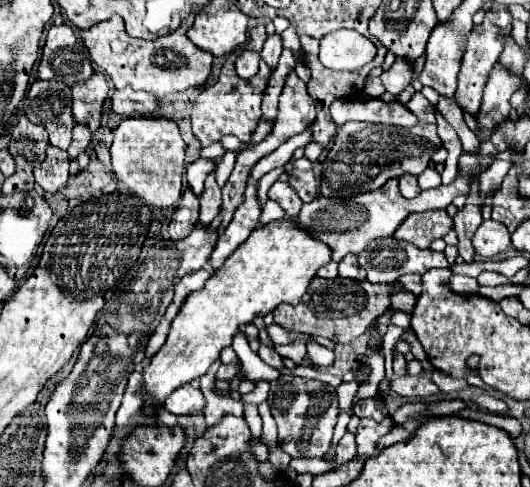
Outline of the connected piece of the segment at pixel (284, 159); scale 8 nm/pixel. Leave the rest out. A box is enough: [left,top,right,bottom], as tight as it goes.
[250,126,311,180]

